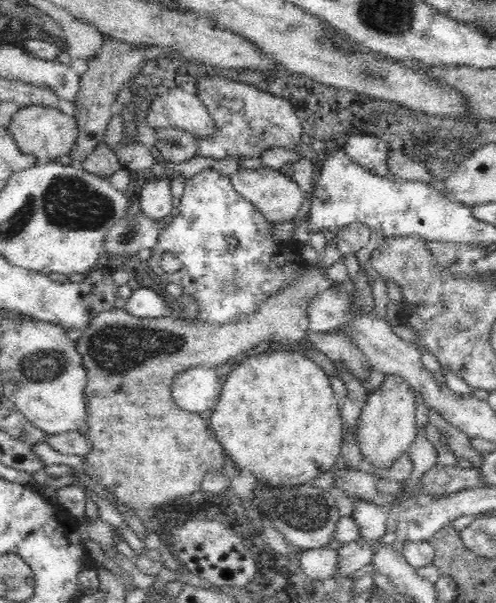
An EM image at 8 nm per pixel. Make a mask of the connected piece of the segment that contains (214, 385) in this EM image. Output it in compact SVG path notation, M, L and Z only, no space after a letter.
M203 366L177 373L170 386L173 402L192 413L200 413L210 408L210 400L215 390L219 390L219 381L214 368Z

